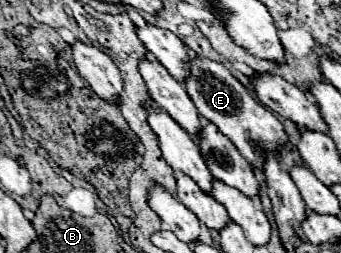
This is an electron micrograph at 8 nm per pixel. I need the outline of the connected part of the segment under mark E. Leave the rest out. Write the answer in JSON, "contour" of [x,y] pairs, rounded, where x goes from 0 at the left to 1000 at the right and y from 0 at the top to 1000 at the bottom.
{"contour":[[[569,229],[563,237],[563,277],[551,316],[540,324],[545,364],[581,443],[622,482],[692,585],[698,601],[733,640],[739,672],[768,672],[774,664],[774,625],[768,625],[768,585],[786,601],[815,601],[821,577],[845,561],[845,538],[833,522],[833,498],[815,466],[804,466],[798,435],[780,427],[768,403],[739,387],[733,356],[710,340],[651,245],[628,245],[610,229]]]}

